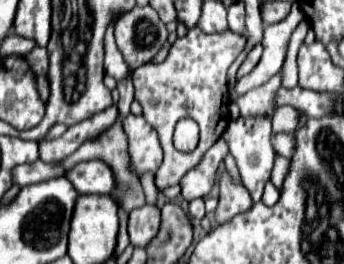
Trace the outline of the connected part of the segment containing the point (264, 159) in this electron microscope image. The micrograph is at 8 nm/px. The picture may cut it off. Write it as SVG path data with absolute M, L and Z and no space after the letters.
M263 116L261 118L239 118L235 124L229 124L225 128L221 138L227 142L231 154L237 160L237 168L239 168L245 188L251 192L251 198L255 202L259 202L263 188L269 182L271 170L273 170L273 160L275 160L275 152L273 152L271 140L269 140L271 138L271 120L263 118Z

